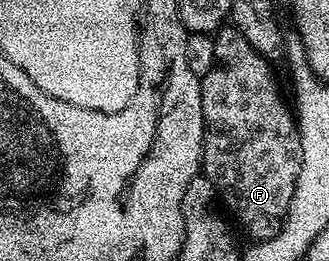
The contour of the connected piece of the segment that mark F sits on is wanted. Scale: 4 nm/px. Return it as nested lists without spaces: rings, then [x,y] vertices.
[[[222,25],[213,42],[213,67],[201,78],[203,100],[203,174],[217,187],[220,201],[237,217],[237,222],[250,234],[250,239],[260,240],[275,236],[281,229],[285,213],[295,196],[295,184],[301,171],[301,132],[297,129],[294,111],[285,103],[281,86],[273,75],[270,59],[264,58],[232,25]]]

